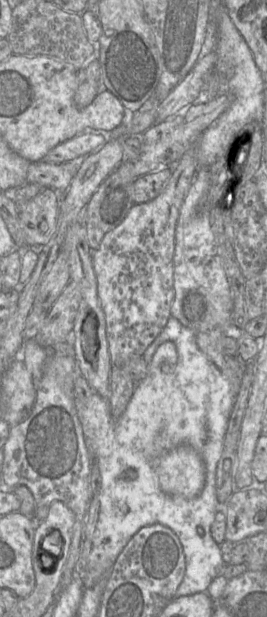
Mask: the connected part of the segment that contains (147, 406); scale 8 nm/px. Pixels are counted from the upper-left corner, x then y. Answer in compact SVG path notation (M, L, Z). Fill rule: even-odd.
M169 317L163 330L147 347L142 357L149 364L156 349L162 343L173 342L178 353L175 370L171 374L165 374L165 386L152 389L151 392L146 392L146 384L136 384L124 413L118 419L113 418L109 401L96 392L92 392L92 395L85 399L75 398L75 407L86 445L91 453L91 464L93 460L96 461L101 477L100 510L86 569L100 564L111 573L118 555L142 527L162 524L174 531L185 554L185 575L176 591L176 597L206 592L213 579L221 575L221 570L225 566L220 545L211 536L210 528L217 511L222 508L216 493L216 469L224 450L224 438L237 394L234 394L234 389L228 379L200 351L195 341L195 334L195 331L182 325L176 318ZM180 445L188 445L196 450L205 465L205 486L201 493L192 499L172 496L163 492L155 472L155 461L162 454ZM129 468L137 471L136 479L125 480L122 478L123 473Z

